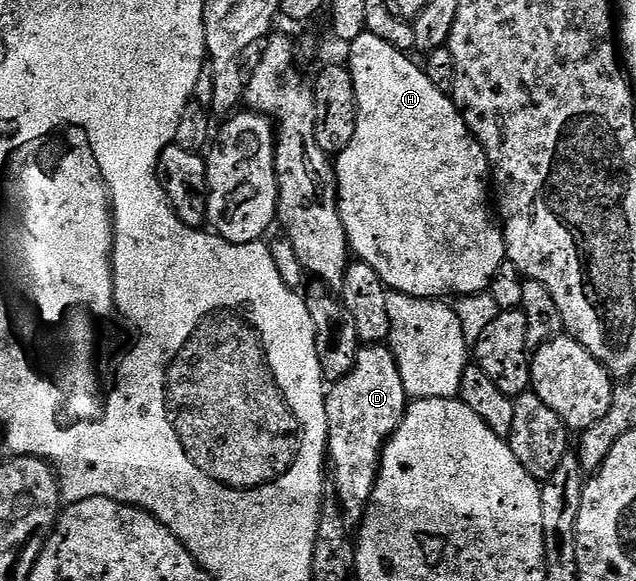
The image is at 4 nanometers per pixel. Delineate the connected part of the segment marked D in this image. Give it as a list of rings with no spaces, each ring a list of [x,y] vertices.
[[[385,343],[361,345],[357,350],[355,367],[348,376],[332,382],[325,401],[331,485],[337,488],[335,496],[346,518],[357,523],[365,516],[365,509],[373,497],[385,444],[405,418],[407,394],[392,348]]]

